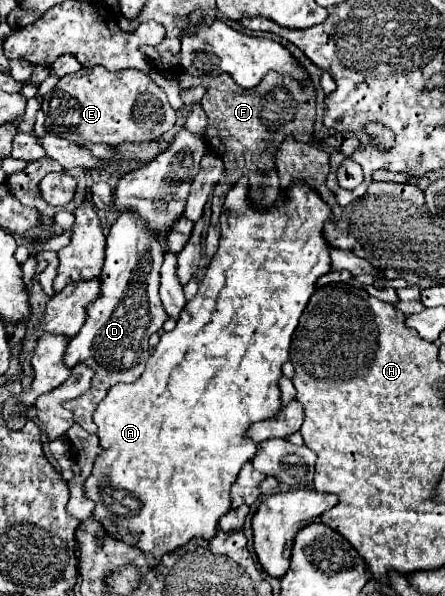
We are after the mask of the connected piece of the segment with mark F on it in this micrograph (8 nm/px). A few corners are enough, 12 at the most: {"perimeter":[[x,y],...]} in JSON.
{"perimeter":[[267,74],[241,90],[205,84],[205,146],[225,164],[219,184],[249,180],[261,210],[281,196],[275,150],[309,142],[315,88]]}

